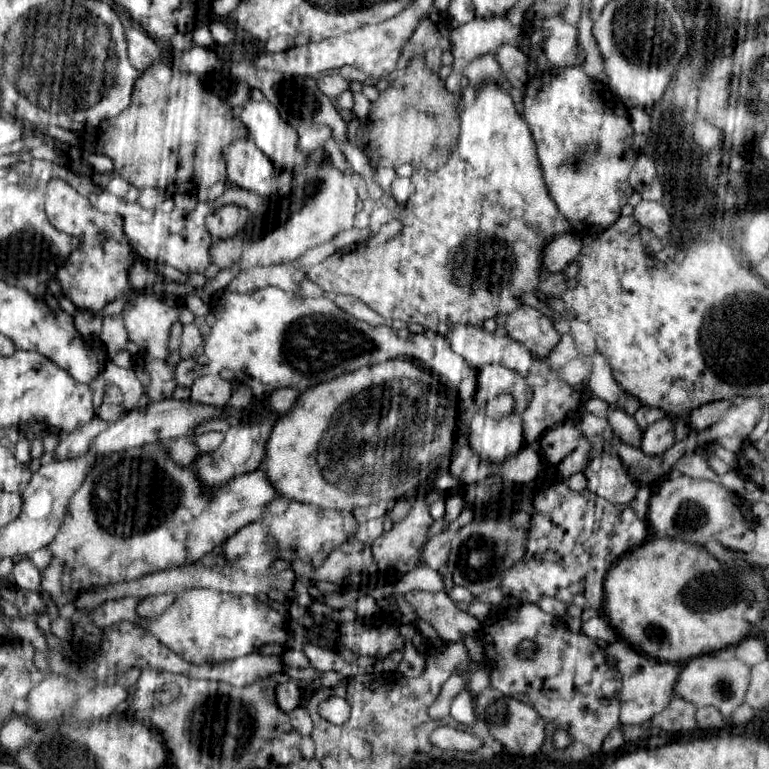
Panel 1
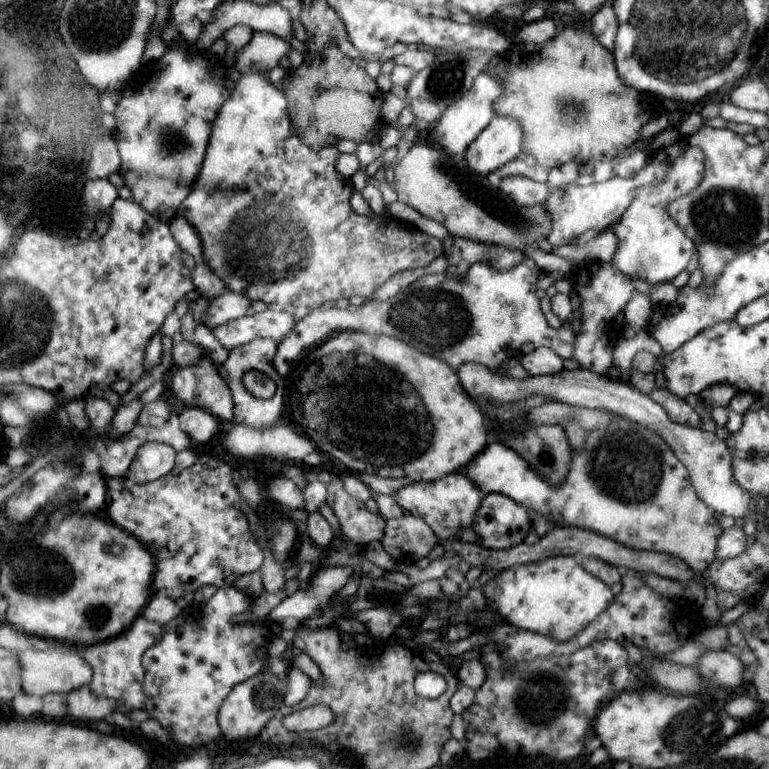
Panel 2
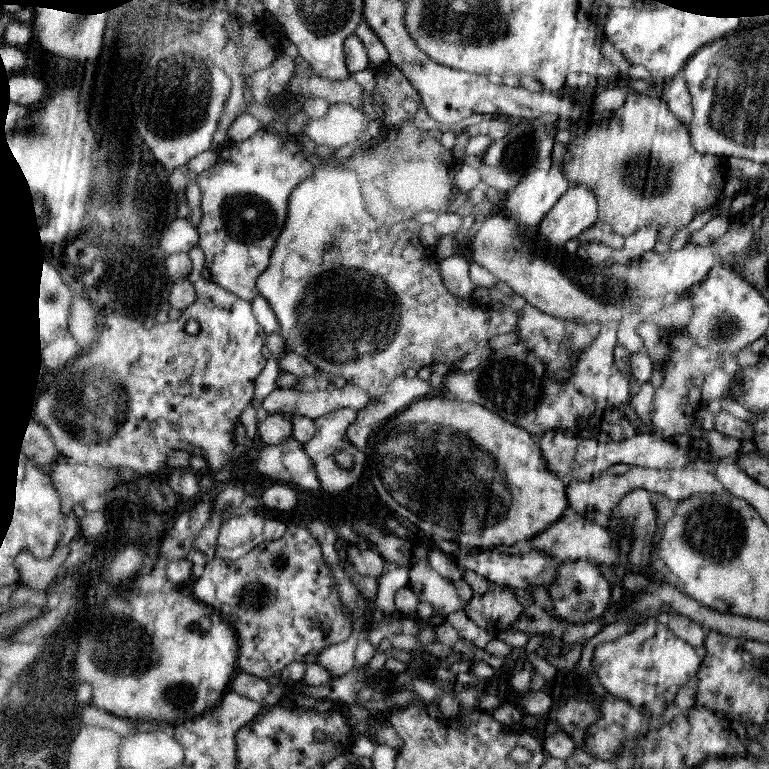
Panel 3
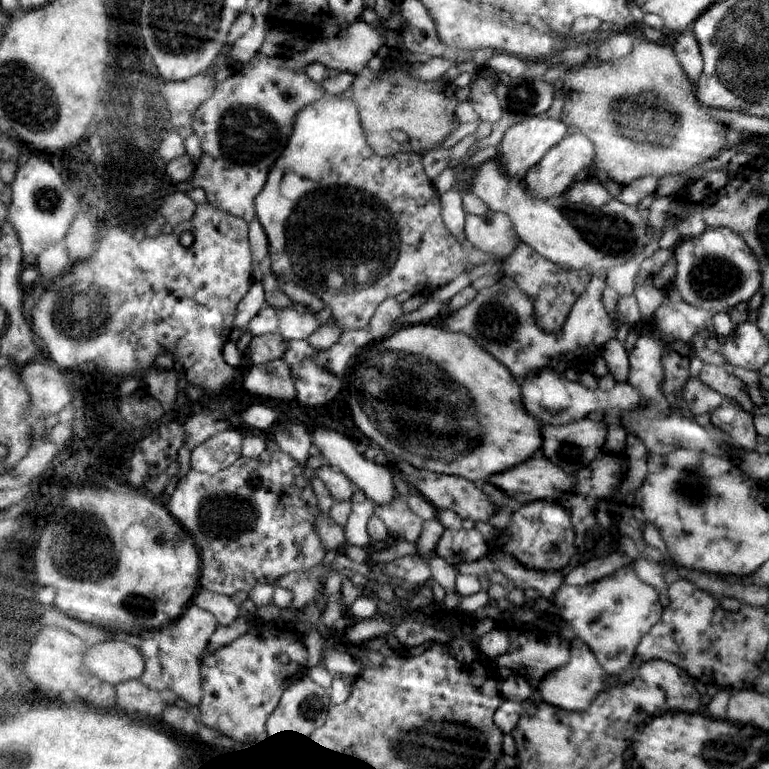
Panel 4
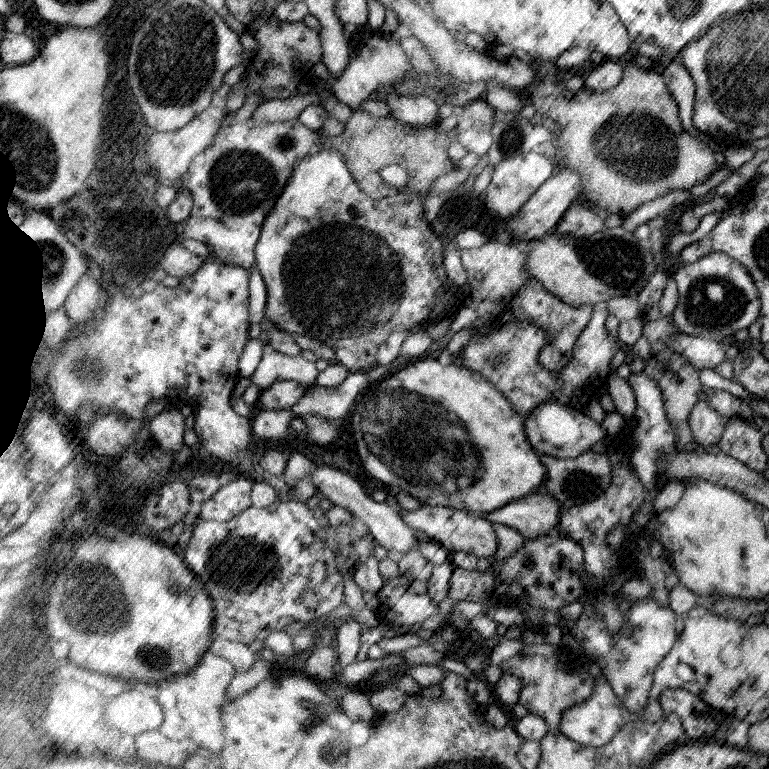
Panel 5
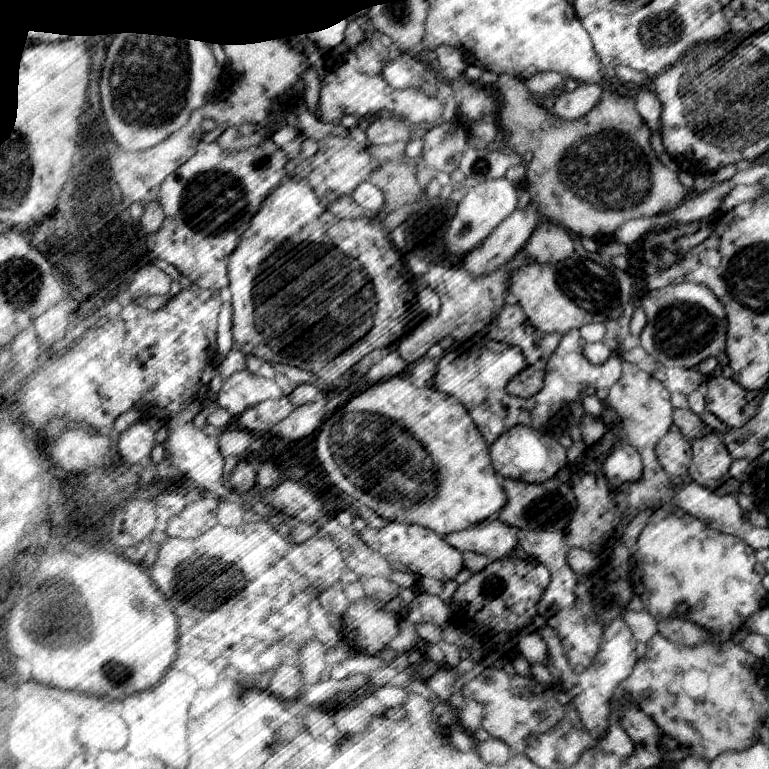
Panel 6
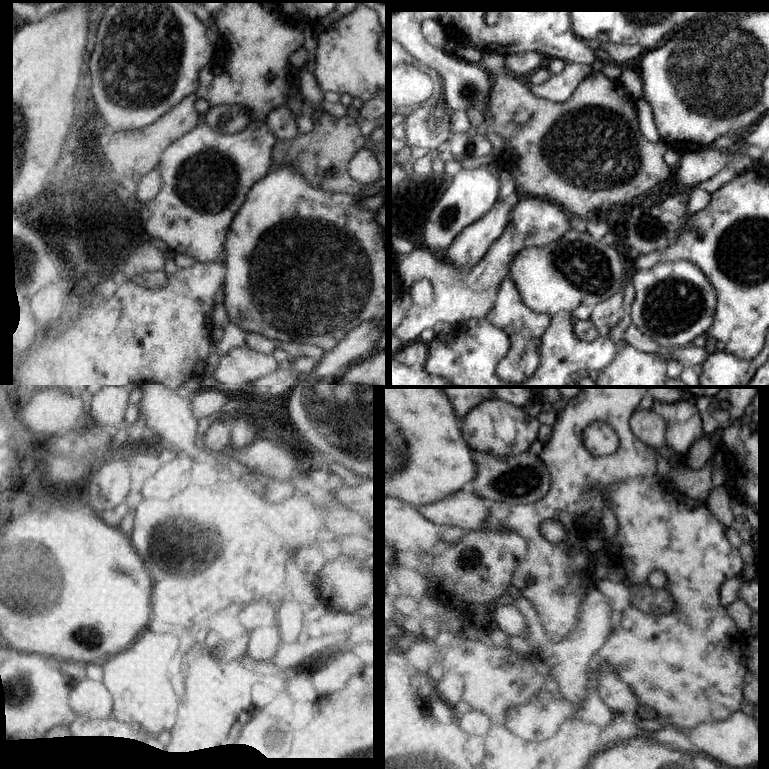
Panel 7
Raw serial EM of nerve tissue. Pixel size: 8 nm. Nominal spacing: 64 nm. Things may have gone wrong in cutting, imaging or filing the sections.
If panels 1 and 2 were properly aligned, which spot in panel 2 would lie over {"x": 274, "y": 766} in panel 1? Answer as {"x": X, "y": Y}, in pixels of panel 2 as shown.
{"x": 489, "y": 738}

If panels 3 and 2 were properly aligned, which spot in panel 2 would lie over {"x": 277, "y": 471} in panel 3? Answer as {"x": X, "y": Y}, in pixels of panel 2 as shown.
{"x": 193, "y": 398}

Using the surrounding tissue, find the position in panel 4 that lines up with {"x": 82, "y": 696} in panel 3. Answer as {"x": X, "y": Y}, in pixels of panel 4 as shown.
{"x": 46, "y": 597}

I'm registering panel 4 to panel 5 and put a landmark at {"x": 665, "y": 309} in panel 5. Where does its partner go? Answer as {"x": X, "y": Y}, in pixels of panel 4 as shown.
{"x": 664, "y": 283}

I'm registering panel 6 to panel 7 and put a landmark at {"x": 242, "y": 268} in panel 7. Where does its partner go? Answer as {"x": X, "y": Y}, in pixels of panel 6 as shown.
{"x": 247, "y": 295}

